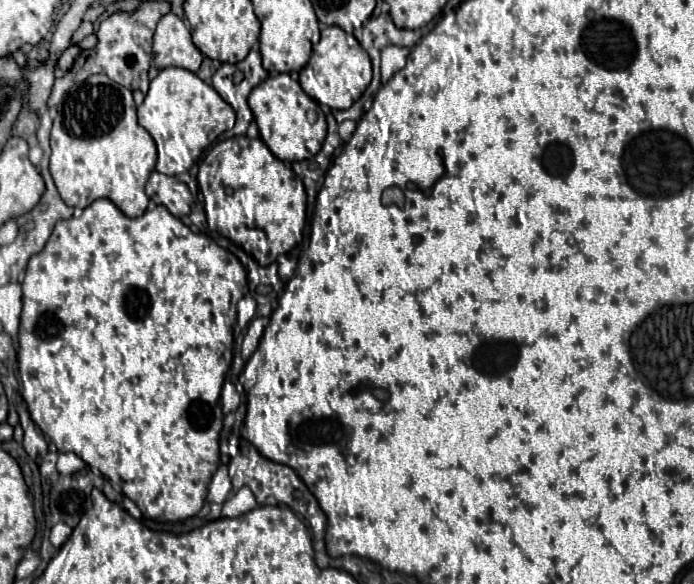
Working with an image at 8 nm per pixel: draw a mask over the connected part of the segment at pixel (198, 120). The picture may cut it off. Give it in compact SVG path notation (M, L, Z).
M181 68L161 70L149 86L143 104L137 108L139 124L153 136L157 144L157 172L177 176L187 172L201 152L227 130L227 118L235 116L233 108L205 84L197 74Z

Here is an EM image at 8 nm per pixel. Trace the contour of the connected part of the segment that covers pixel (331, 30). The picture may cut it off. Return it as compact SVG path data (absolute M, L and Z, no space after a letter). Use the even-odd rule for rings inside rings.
M327 26L321 30L321 40L313 46L311 60L299 72L299 84L305 94L315 102L325 104L333 110L347 110L355 100L361 98L363 90L371 82L371 60L361 44L339 26Z

